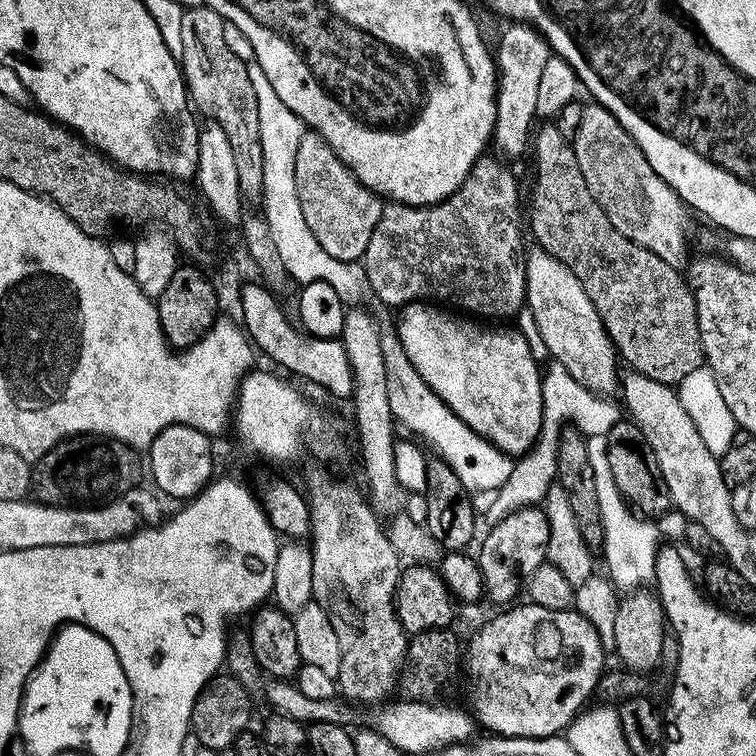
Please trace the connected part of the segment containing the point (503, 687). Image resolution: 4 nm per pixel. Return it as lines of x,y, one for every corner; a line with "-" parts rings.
520,603
497,611
500,613
486,621
469,644
467,641
468,700
472,703
475,723
488,728
484,730
489,733
518,738
555,736
567,729
597,691
600,677
606,671
606,649
598,638
598,630
580,612
546,610
546,606

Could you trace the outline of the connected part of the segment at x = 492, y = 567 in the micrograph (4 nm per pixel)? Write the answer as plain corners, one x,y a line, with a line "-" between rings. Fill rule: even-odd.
524,507
507,514
501,521
491,525
487,530
489,532
485,534
484,541
480,544
480,556
478,555
482,588
486,593
487,599
489,596
494,603
500,604
496,606
508,606
517,599
515,596
519,592
521,595
528,576
534,574
534,570
538,570
540,564
545,563
548,555
548,519
546,518
543,507

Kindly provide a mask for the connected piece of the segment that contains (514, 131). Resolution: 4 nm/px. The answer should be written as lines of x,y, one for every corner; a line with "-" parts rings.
512,22
507,26
509,28
500,36
500,45
495,45
494,48
498,69
494,144
505,152
505,157
520,156
524,151
529,151
530,135
538,120
538,81
550,55
547,40
535,28
519,22

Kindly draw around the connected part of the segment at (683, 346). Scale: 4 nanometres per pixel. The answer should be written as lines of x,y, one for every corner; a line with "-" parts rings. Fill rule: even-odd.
544,122
535,129
531,156
536,173
532,176
532,197
526,200
526,224
532,227
535,243
549,256
558,258
558,262
562,262
562,266
566,266
570,274
582,282
582,290
586,290
590,302
594,302
600,321
612,339
612,347
619,359
628,363
631,371
654,382
679,386
686,374
694,374
694,370
705,363
696,303
687,279
677,269
662,262
658,254
650,254
650,250
638,247
610,226
610,218
606,218
602,206
598,206
594,194
590,194
590,186
586,186
586,178
582,178
582,170
578,170
578,158
571,143
562,136
555,123

